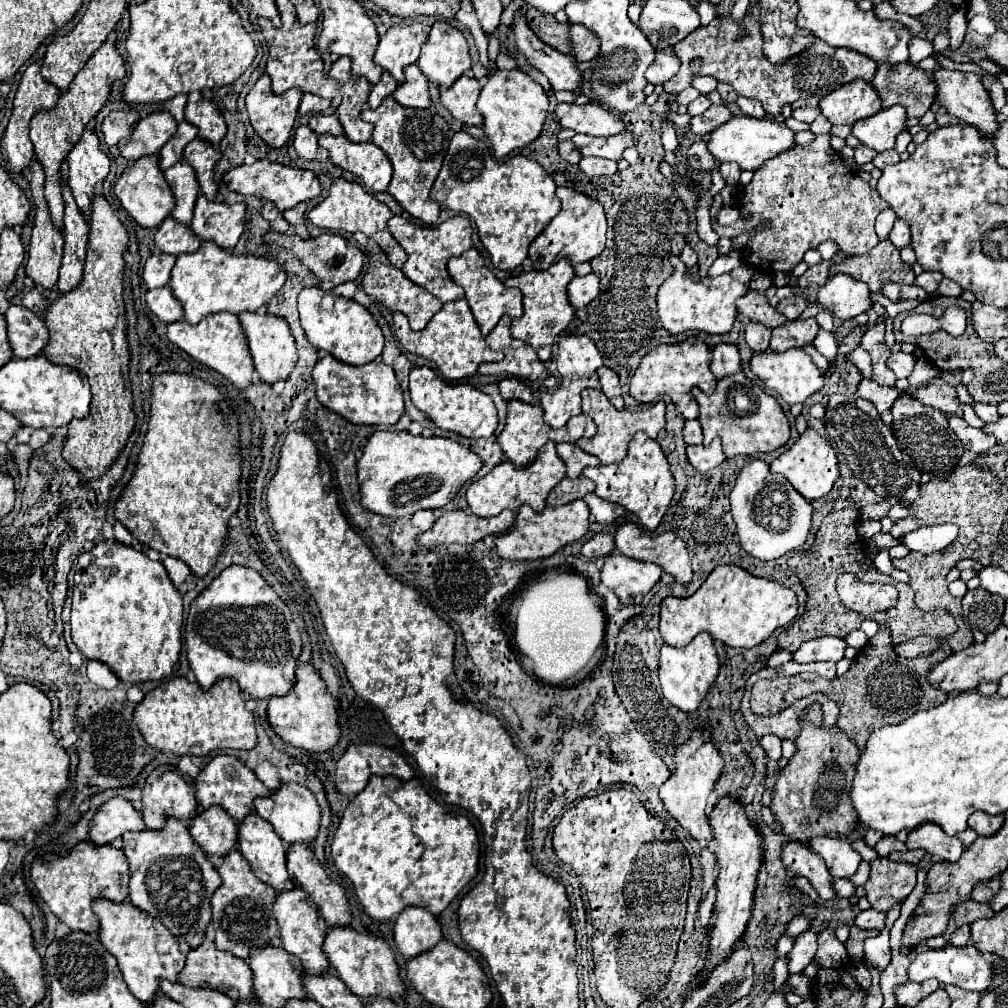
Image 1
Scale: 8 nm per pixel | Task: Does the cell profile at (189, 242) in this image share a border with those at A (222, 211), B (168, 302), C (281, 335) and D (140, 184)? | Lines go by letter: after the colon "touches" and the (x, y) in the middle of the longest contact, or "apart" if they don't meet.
A: touches (195, 233)
B: apart
C: apart
D: touches (163, 221)

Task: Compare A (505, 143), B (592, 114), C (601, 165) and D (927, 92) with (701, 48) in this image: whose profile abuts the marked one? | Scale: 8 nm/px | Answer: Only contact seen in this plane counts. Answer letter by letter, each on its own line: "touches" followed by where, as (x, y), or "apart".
A: apart
B: apart
C: apart
D: touches (875, 72)

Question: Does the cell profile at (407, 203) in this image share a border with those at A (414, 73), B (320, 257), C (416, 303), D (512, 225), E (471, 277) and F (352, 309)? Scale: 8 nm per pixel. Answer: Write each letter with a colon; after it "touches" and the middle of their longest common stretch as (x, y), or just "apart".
A: touches (408, 107)
B: apart
C: apart
D: touches (439, 172)
E: apart
F: apart

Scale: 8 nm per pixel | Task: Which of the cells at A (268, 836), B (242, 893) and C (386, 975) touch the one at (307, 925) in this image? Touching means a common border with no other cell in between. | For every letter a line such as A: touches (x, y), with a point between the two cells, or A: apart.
A: touches (286, 891)
B: touches (275, 917)
C: touches (325, 951)

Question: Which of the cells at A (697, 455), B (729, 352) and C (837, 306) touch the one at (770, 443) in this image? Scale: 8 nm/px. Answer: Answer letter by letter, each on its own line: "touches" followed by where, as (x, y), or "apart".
A: touches (720, 443)
B: touches (729, 375)
C: apart

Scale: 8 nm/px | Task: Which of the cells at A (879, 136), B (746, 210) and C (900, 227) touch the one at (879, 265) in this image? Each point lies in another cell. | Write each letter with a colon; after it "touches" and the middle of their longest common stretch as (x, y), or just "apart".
A: apart
B: touches (866, 252)
C: touches (893, 244)

